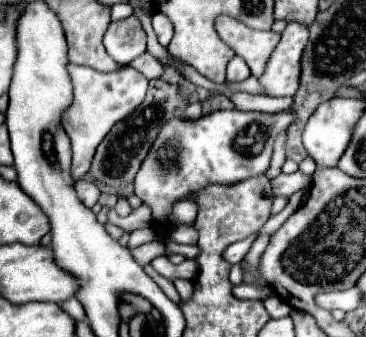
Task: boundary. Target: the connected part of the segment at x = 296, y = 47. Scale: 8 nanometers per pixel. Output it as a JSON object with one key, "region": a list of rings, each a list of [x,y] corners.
{"region":[[[287,24],[281,42],[267,60],[265,72],[259,78],[263,94],[267,96],[293,96],[299,86],[301,52],[307,44],[309,30],[301,24]]]}

